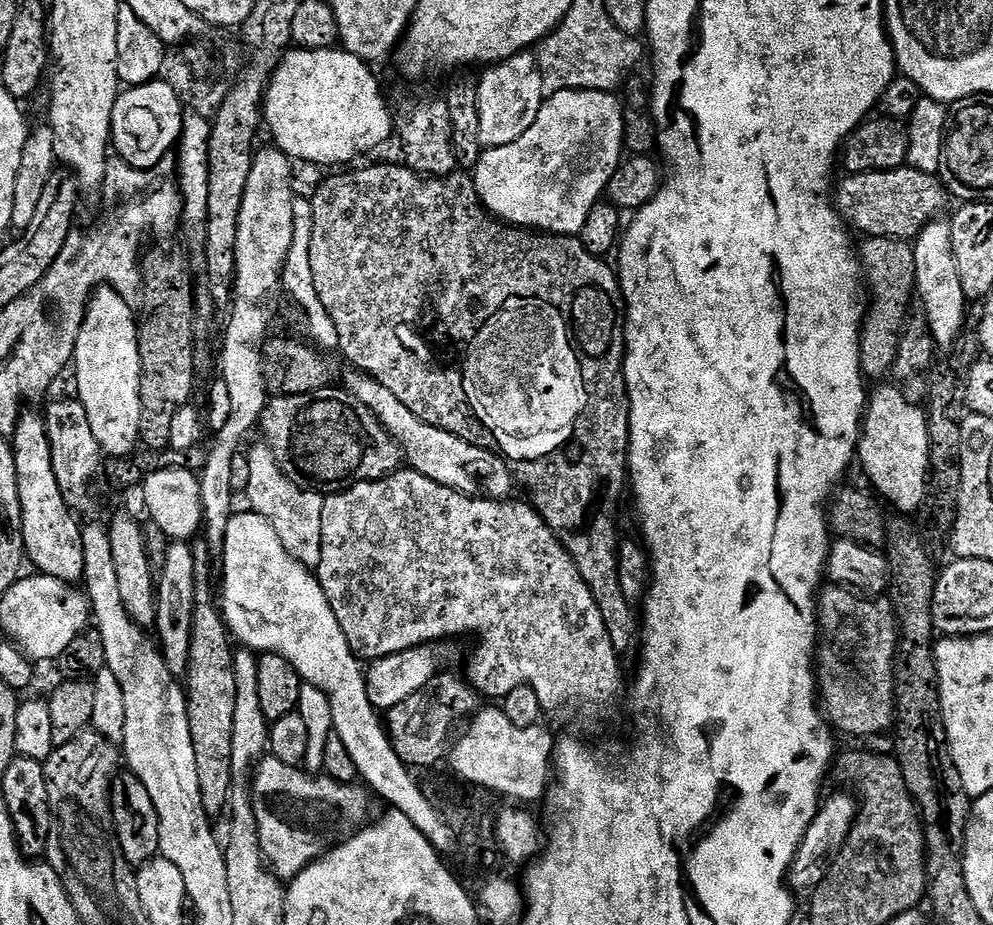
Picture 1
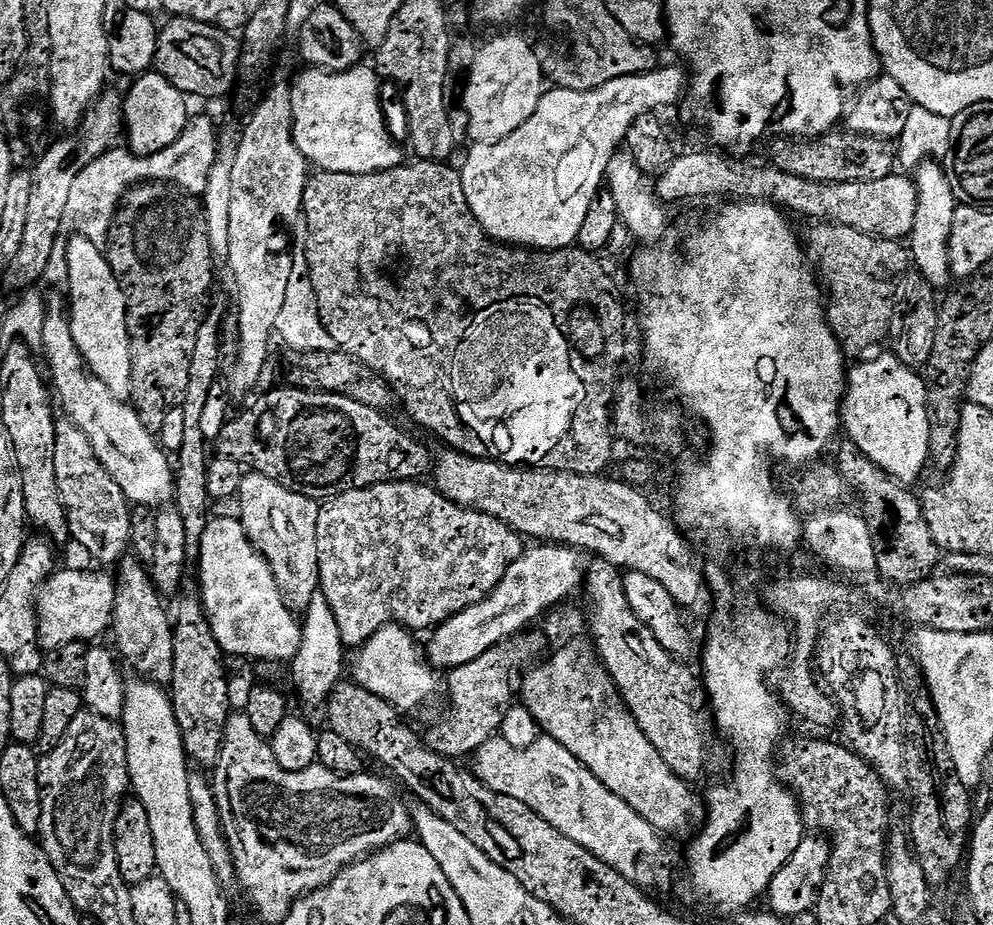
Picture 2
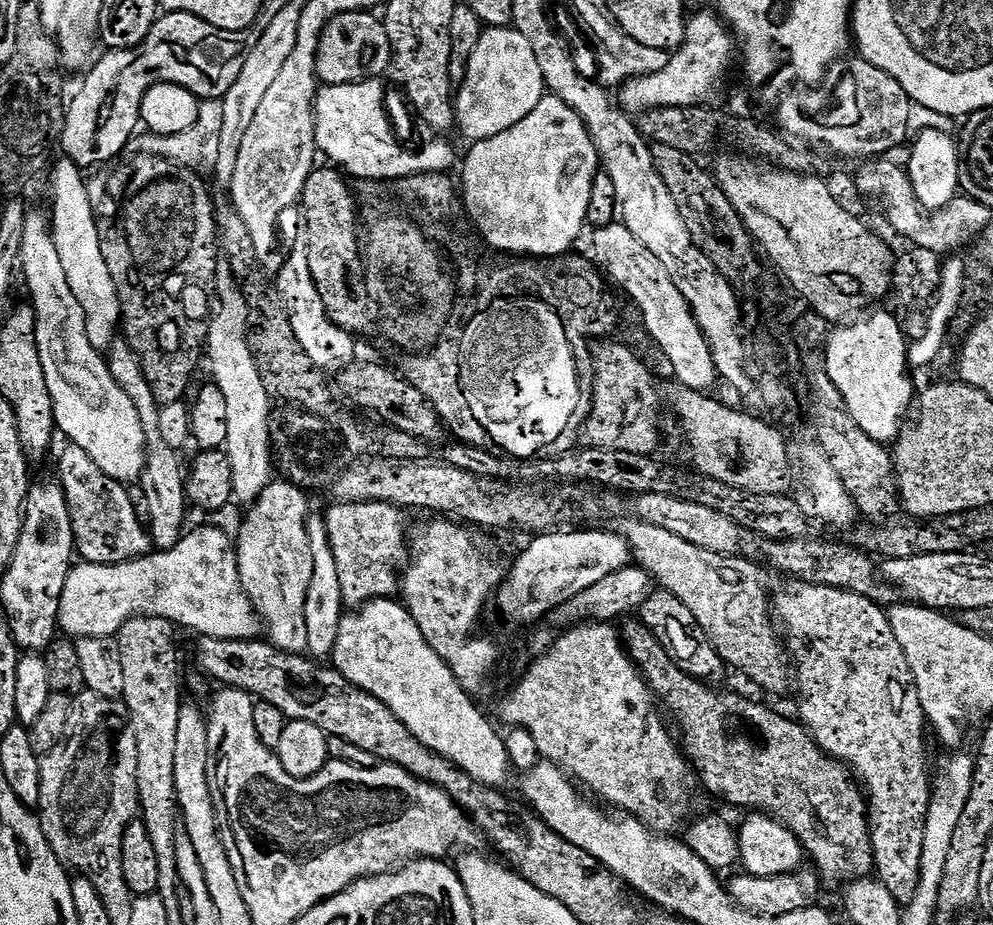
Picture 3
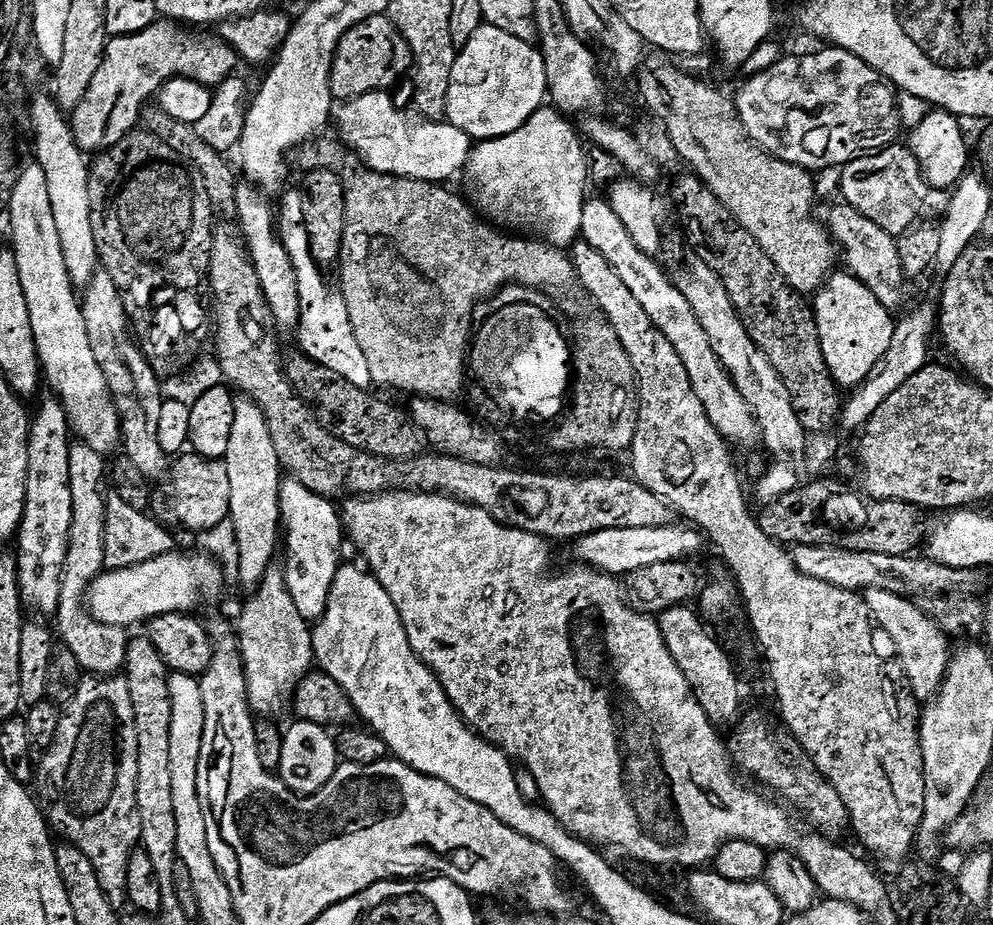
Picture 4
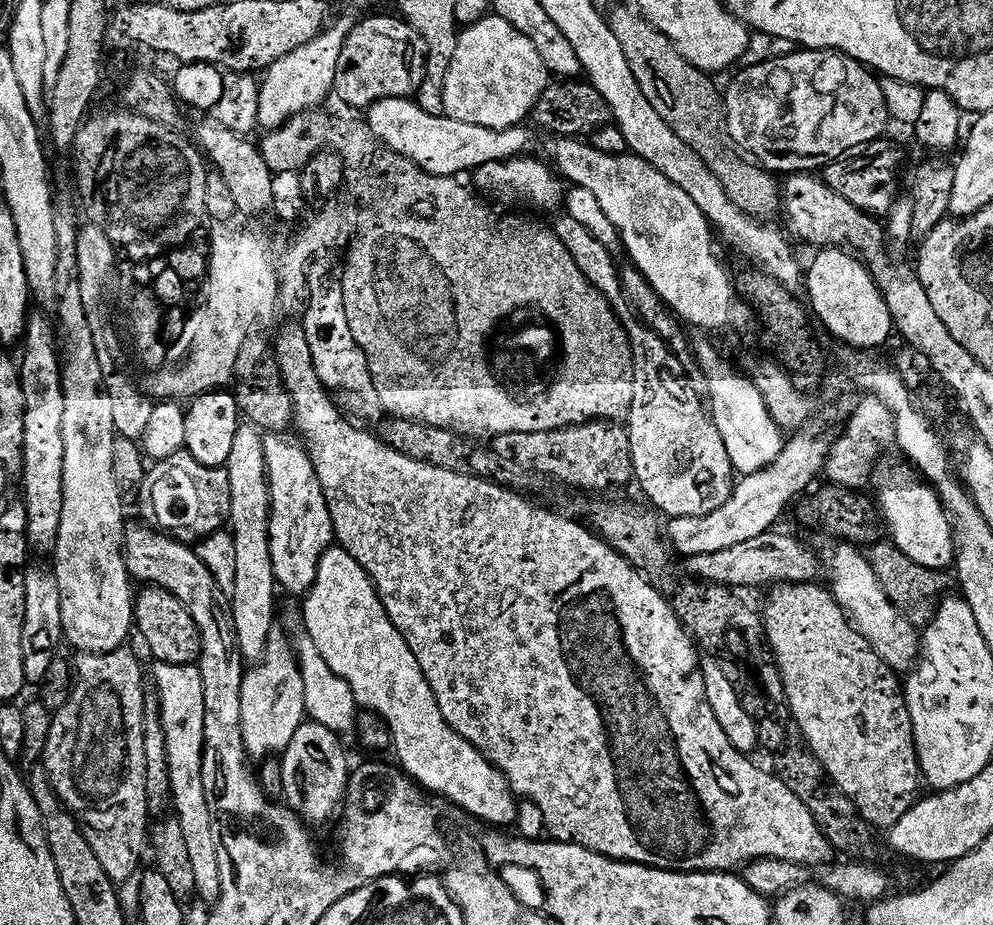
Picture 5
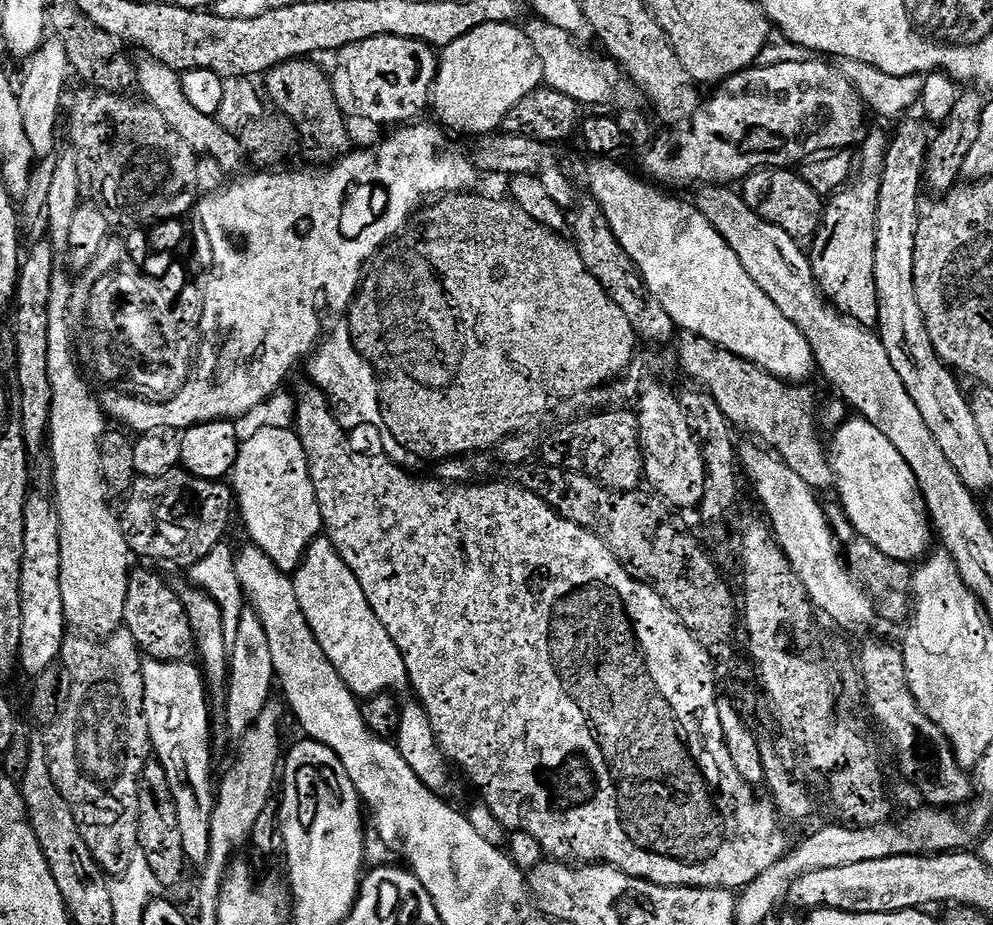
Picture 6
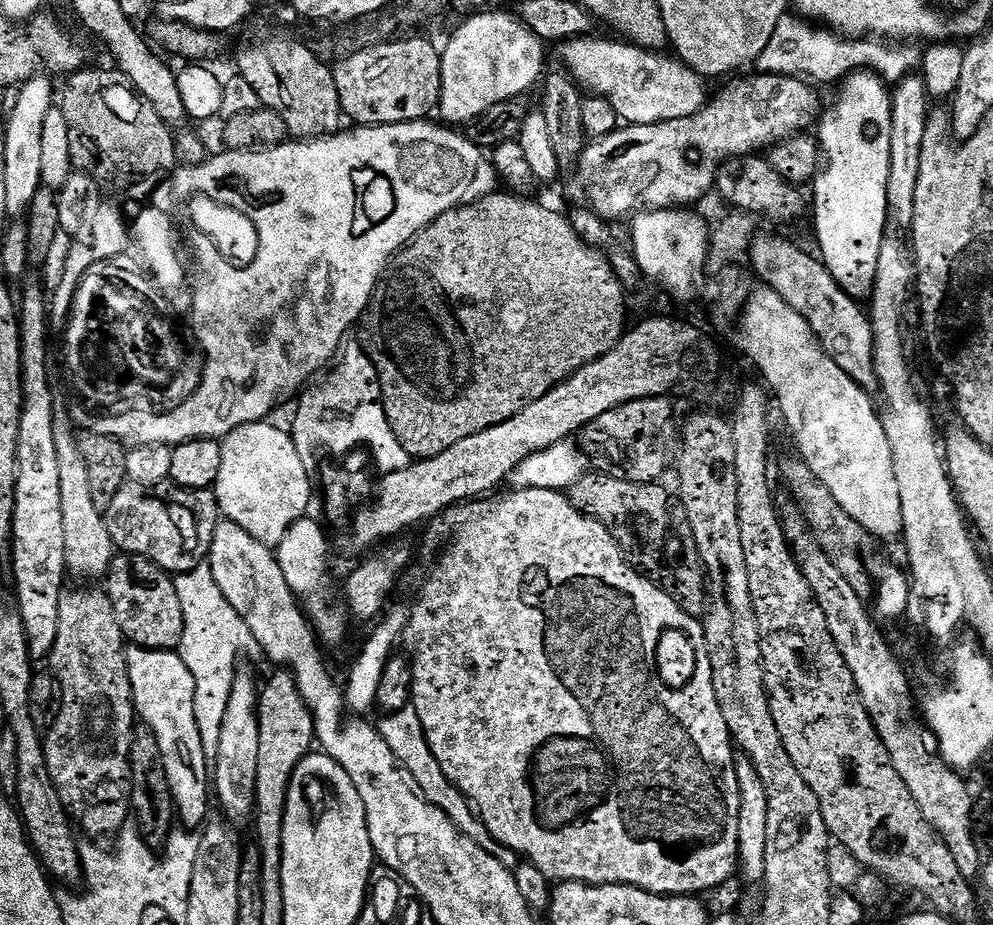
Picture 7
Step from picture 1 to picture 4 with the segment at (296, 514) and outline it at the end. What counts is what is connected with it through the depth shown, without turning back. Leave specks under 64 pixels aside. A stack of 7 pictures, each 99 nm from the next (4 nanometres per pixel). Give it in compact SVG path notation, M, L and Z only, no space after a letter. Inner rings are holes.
M269 567L264 574L258 588L251 593L248 605L244 608L244 613L240 616L240 626L238 622L238 637L240 644L241 658L244 660L244 677L248 687L247 701L248 707L260 718L274 718L284 708L284 703L289 703L290 697L295 693L296 687L301 680L313 671L314 659L312 648L312 632L309 621L298 614L294 606L294 598L290 598L288 588L284 585L284 574L279 567Z

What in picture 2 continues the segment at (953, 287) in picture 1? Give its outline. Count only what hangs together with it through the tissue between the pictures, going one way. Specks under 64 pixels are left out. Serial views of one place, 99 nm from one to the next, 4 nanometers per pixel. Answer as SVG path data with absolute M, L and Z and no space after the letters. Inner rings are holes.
M935 159L919 164L914 169L914 179L918 190L918 212L914 214L914 230L910 237L910 260L915 271L922 273L933 288L944 290L949 287L948 280L953 279L952 267L948 261L948 242L958 201L952 193L948 175L944 173L943 163Z

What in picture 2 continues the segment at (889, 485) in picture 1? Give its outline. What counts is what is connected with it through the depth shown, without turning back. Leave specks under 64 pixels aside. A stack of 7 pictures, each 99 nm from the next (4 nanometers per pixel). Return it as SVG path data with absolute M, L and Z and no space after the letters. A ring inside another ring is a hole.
M884 350L879 354L873 355L871 358L864 358L859 361L860 364L852 373L847 373L846 376L846 391L842 396L842 428L846 433L848 431L847 439L858 446L866 458L870 458L870 462L874 462L874 466L878 466L882 470L886 470L886 474L890 474L900 484L907 484L909 486L915 485L915 480L919 478L924 472L924 467L929 467L930 461L928 459L928 451L930 450L930 426L932 425L932 418L928 411L928 391L924 385L923 375L917 369L906 366L897 356L893 356L891 351Z

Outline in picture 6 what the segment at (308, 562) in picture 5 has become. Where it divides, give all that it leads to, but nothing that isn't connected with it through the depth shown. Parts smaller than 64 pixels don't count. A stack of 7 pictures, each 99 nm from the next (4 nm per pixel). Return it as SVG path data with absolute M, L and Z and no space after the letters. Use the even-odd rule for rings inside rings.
M264 429L239 447L232 471L236 502L251 538L282 572L294 573L309 545L323 531L305 448L293 429Z

